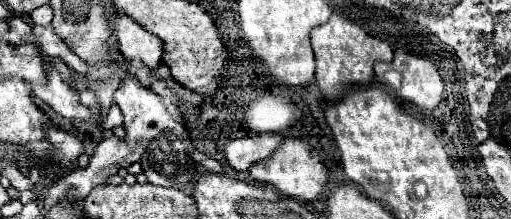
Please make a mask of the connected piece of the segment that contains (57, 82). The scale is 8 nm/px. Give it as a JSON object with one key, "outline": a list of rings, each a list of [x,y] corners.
{"outline":[[[52,66],[48,68],[48,84],[44,88],[36,88],[34,96],[64,118],[78,118],[78,120],[92,118],[90,108],[80,104],[78,94],[60,80],[60,74]]]}

